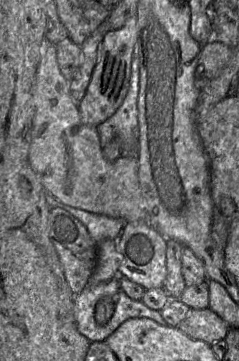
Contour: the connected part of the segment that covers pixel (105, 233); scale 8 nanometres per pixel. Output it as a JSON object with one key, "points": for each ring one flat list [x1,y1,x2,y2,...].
{"points":[[71,206,69,213,87,228,96,244,105,239,117,239,126,223,122,218,96,214]]}

